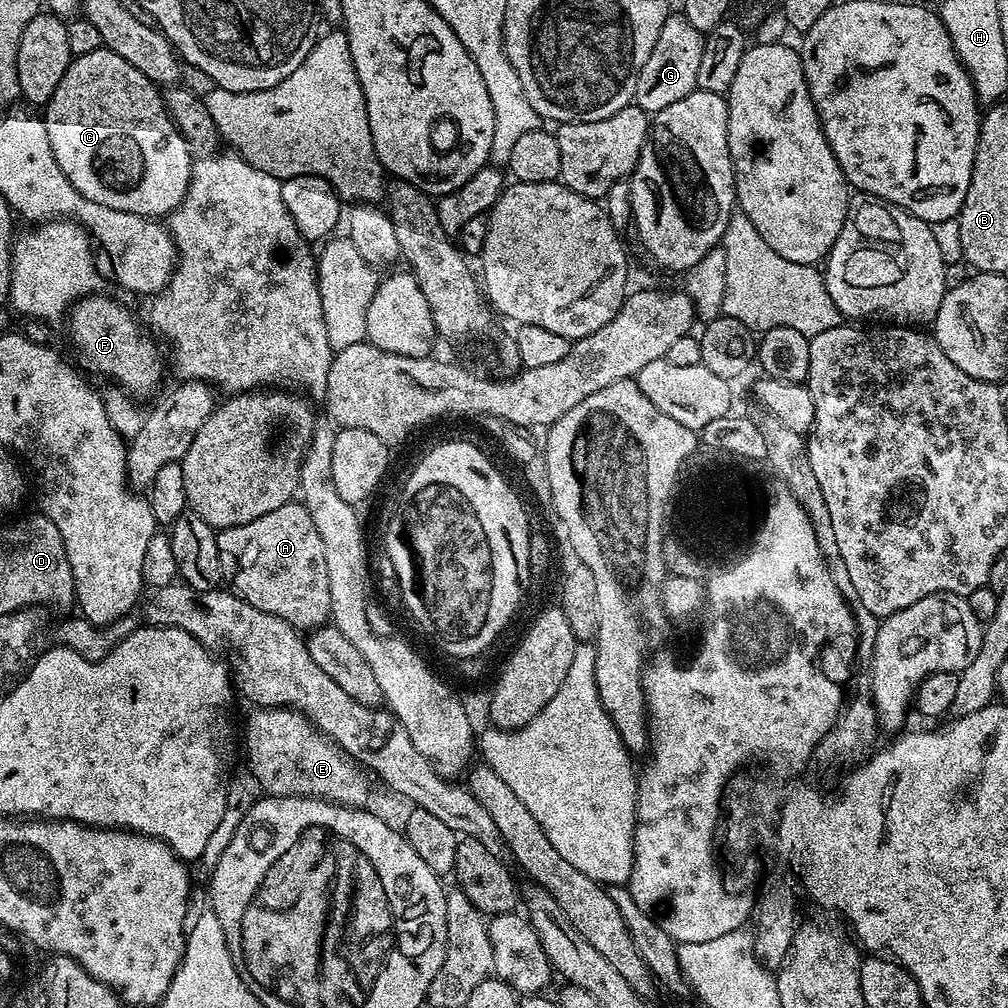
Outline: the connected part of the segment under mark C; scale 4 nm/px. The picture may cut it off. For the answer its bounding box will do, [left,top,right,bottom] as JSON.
[42,47,194,218]

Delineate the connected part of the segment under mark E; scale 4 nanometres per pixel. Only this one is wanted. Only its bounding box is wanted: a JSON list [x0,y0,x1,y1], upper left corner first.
[244,707,369,808]

